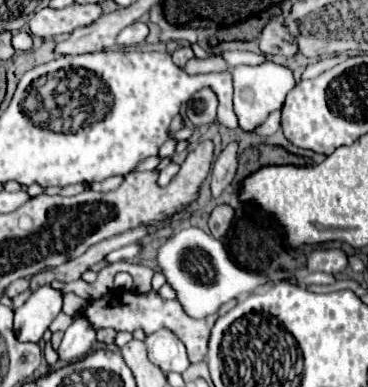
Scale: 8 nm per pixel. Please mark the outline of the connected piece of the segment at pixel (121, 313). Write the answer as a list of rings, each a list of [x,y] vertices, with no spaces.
[[[121,290],[121,292],[111,292],[111,294],[105,294],[105,296],[97,298],[97,300],[91,300],[81,316],[85,316],[95,330],[103,330],[103,328],[113,328],[115,332],[143,330],[145,336],[149,336],[149,334],[153,334],[161,328],[169,328],[187,346],[189,360],[191,362],[201,362],[207,356],[209,334],[211,334],[213,324],[219,318],[219,314],[221,312],[215,312],[215,314],[209,314],[209,316],[197,320],[197,318],[187,316],[183,312],[183,306],[177,300],[167,300],[167,298],[159,296],[157,290],[149,290],[145,294],[133,292],[133,290]]]

